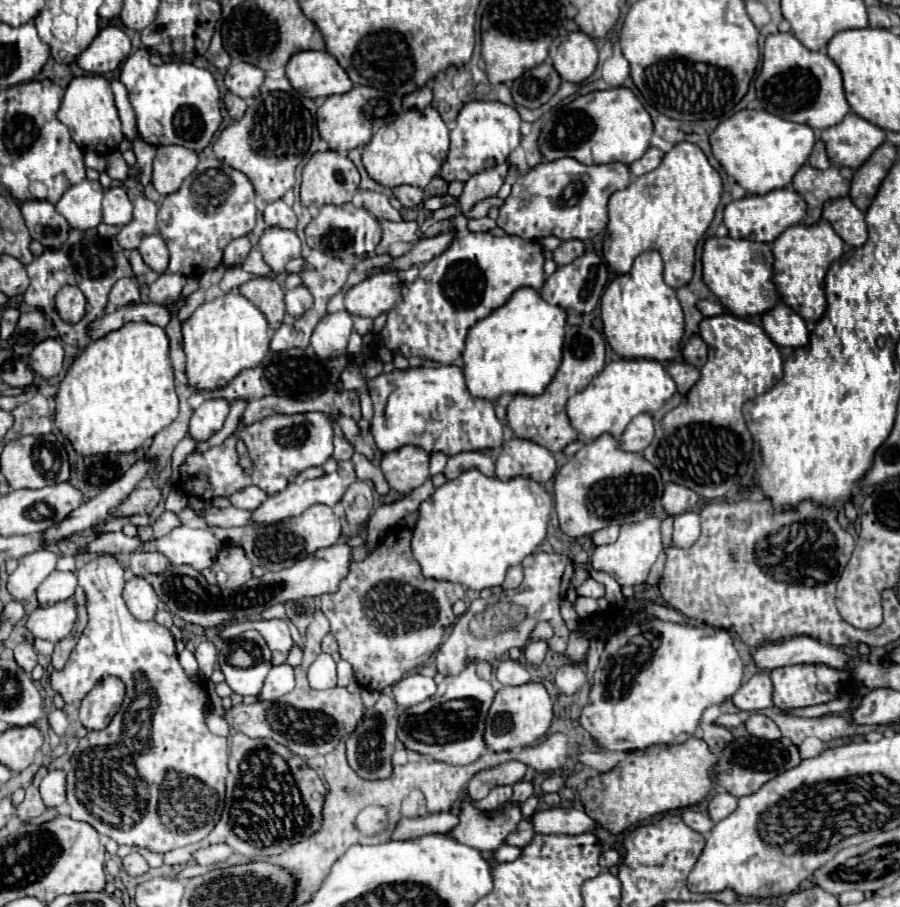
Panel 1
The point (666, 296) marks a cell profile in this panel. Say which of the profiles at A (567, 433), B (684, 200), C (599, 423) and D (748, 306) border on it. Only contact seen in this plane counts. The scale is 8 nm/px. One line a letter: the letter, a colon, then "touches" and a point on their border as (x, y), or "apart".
A: touches (604, 339)
B: touches (662, 263)
C: touches (642, 358)
D: apart

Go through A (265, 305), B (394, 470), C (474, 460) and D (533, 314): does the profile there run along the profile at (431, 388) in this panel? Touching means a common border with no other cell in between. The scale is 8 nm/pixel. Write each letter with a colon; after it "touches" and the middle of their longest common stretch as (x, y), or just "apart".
A: apart
B: touches (407, 445)
C: touches (467, 451)
D: touches (469, 391)

